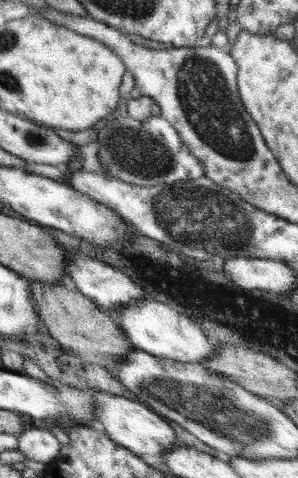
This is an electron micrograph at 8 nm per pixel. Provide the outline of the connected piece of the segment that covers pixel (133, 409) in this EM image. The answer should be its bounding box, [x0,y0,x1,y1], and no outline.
[92,391,177,455]

